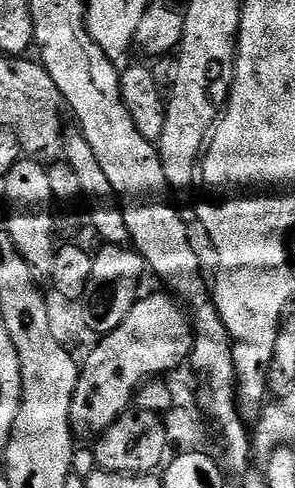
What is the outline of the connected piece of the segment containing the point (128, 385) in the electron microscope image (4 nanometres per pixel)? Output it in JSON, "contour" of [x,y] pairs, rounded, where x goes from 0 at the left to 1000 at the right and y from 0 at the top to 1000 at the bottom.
{"contour":[[[583,602],[505,605],[468,611],[464,623],[417,650],[417,658],[373,686],[353,689],[342,703],[302,730],[271,754],[254,789],[254,814],[241,822],[241,871],[251,893],[312,902],[356,889],[424,842],[441,840],[458,818],[458,803],[495,781],[559,773],[569,760],[586,760],[617,742],[637,738],[654,719],[654,666],[634,643],[631,631]]]}

